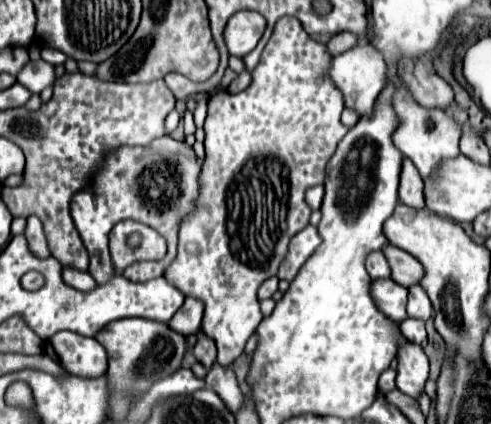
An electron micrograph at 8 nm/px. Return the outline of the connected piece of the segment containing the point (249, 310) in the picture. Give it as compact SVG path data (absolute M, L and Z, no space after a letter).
M285 16L275 24L273 36L267 42L259 64L255 66L255 70L251 72L253 80L249 84L249 88L245 88L239 94L229 94L227 90L221 90L217 94L213 94L209 98L209 110L207 110L207 120L205 120L205 160L203 160L203 168L199 174L199 196L195 200L195 208L181 220L179 224L179 246L177 246L177 258L169 264L169 268L163 272L163 276L175 286L179 288L179 292L183 292L185 296L193 296L197 300L203 300L205 306L205 314L203 314L203 324L201 324L201 332L211 338L217 346L217 362L223 366L229 366L235 358L239 358L243 354L243 348L249 340L249 336L257 330L263 314L259 310L259 300L257 300L257 288L271 276L277 274L277 268L283 260L283 254L287 254L287 244L289 240L303 230L309 224L309 216L311 216L311 208L307 208L305 202L305 190L315 186L315 184L323 184L323 176L325 176L325 166L327 160L333 156L339 140L347 134L349 128L345 128L341 124L341 112L343 112L343 94L329 82L327 76L327 68L329 68L329 60L331 56L327 54L325 46L311 40L305 30L301 28L301 24L291 18Z

